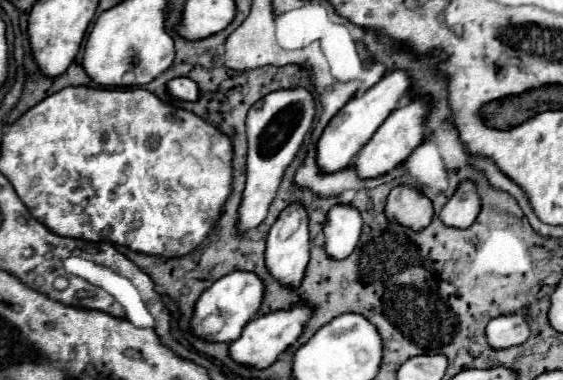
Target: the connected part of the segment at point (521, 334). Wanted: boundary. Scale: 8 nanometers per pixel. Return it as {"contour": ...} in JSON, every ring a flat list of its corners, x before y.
{"contour":[[514,312,514,314,502,314,488,322,486,336,492,348,510,348,524,344,530,336,530,324,526,312]]}

